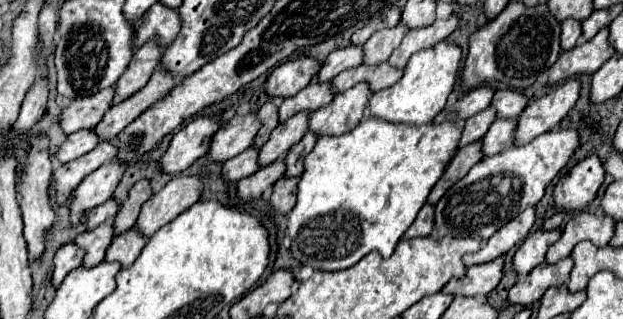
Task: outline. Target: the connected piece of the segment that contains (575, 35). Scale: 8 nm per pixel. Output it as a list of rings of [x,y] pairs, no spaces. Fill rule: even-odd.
[[[567,19],[561,23],[561,51],[569,51],[573,49],[581,39],[581,23],[577,23],[575,19]]]

